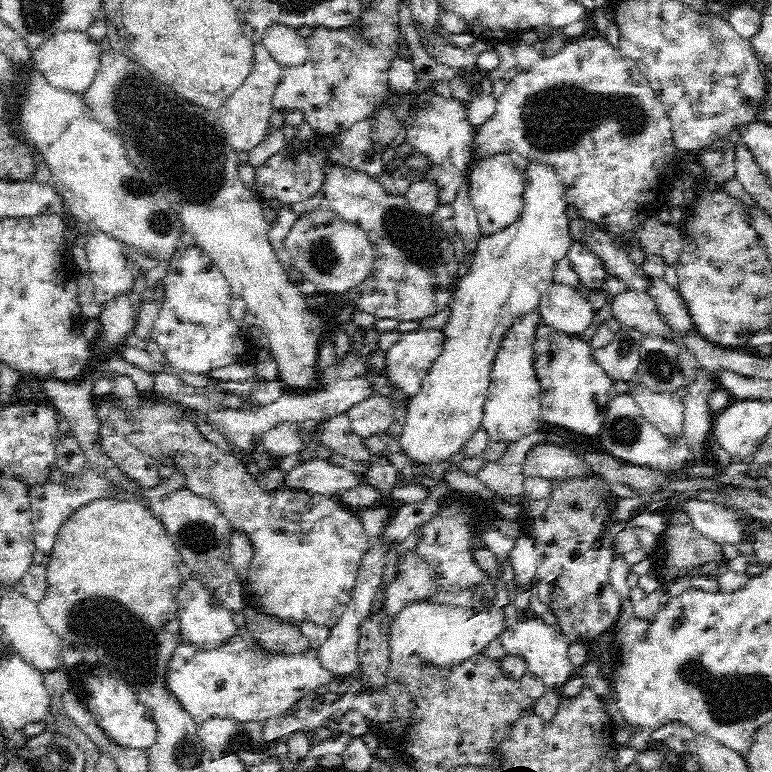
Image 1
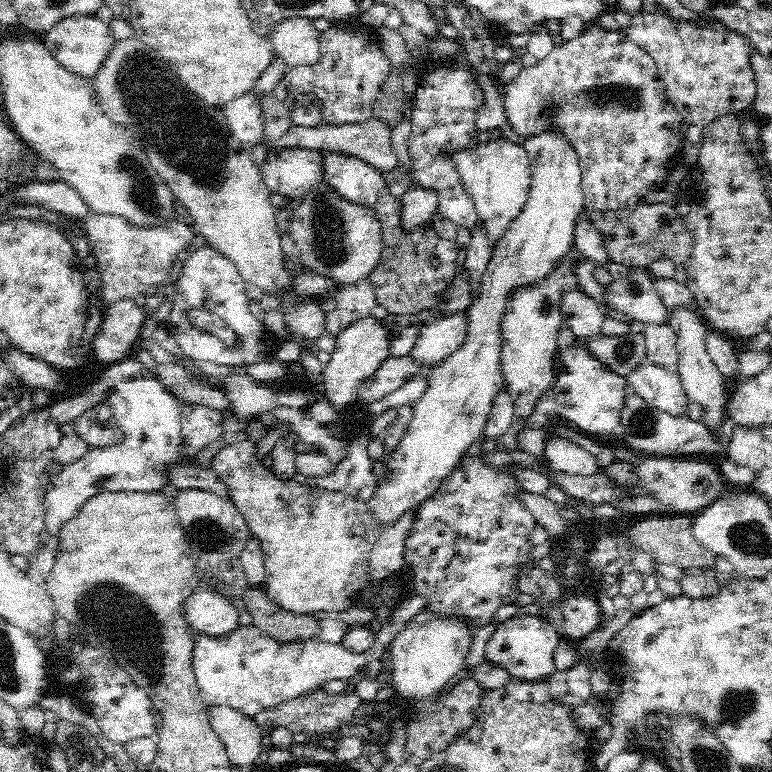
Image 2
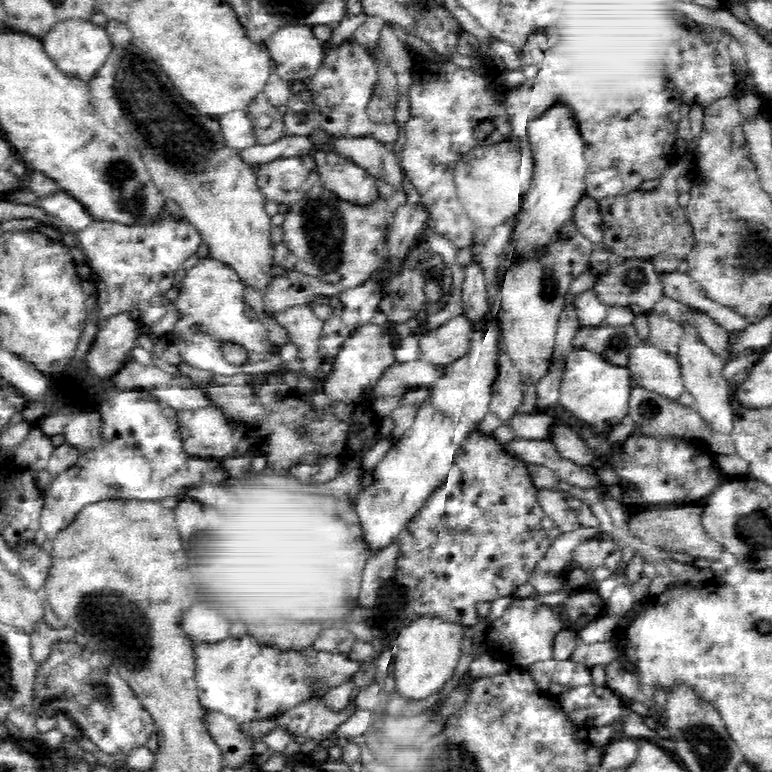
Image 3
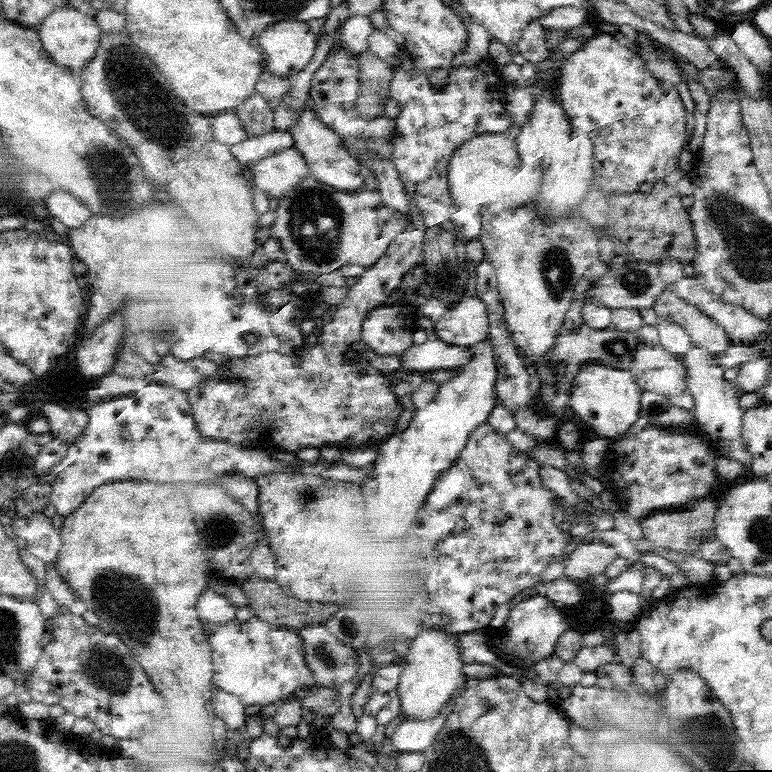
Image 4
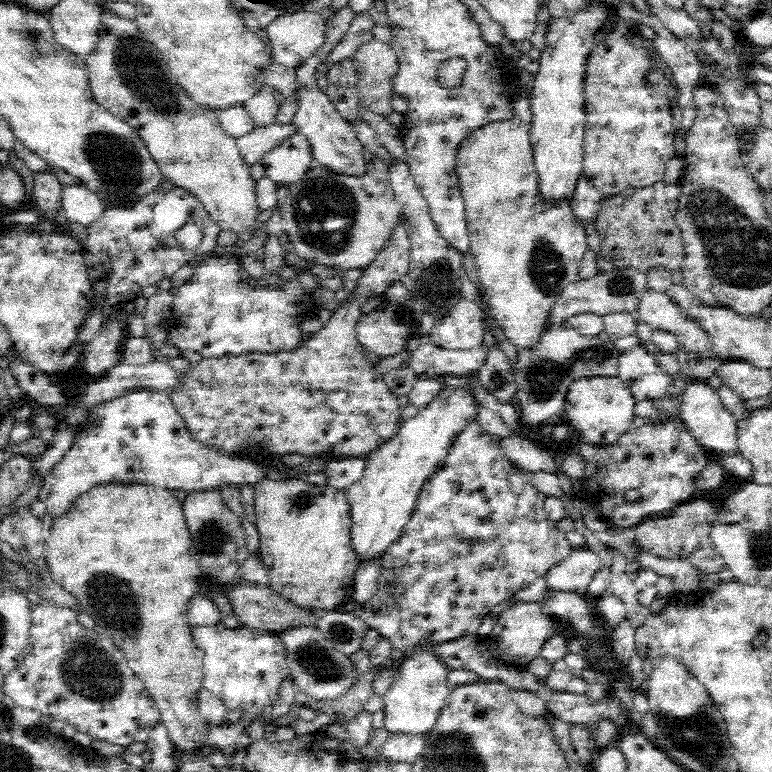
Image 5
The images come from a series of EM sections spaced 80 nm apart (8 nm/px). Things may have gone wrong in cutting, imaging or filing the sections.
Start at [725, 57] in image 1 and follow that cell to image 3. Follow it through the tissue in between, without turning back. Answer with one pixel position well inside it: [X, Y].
[704, 64]

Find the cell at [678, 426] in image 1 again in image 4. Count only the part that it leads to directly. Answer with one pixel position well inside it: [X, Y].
[655, 371]

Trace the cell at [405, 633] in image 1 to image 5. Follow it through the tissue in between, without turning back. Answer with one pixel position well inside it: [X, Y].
[411, 707]

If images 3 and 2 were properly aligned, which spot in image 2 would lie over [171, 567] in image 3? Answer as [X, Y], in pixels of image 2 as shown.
[174, 557]

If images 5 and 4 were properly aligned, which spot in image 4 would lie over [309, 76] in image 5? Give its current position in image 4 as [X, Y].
[300, 82]

